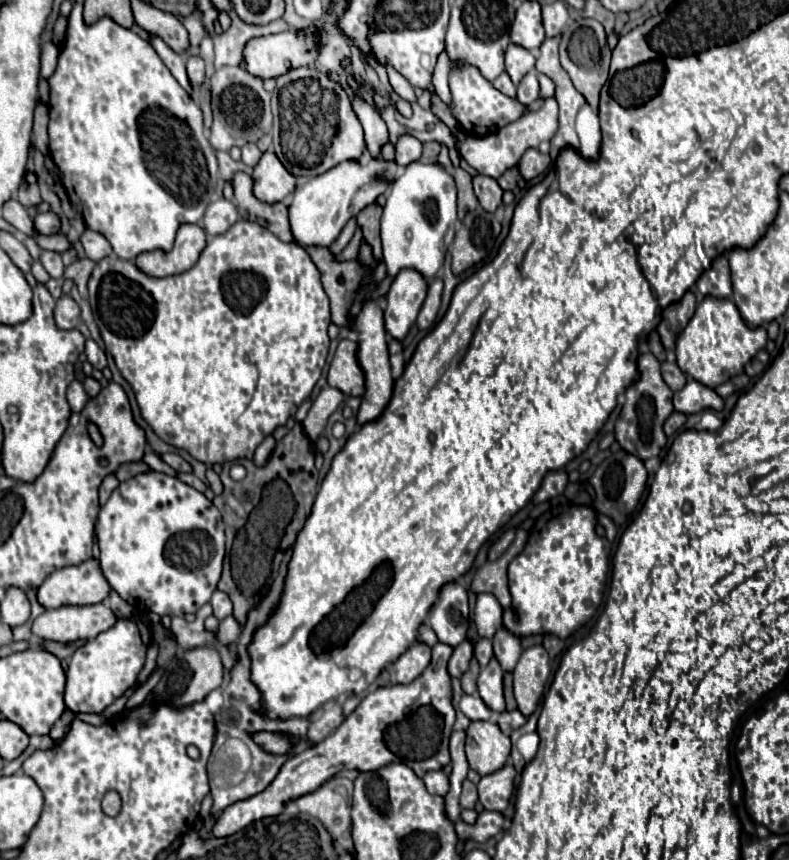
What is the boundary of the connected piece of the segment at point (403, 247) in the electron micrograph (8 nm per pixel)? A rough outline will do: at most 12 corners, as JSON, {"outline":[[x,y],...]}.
{"outline":[[409,164],[383,206],[387,276],[353,302],[383,312],[403,268],[437,276],[457,222],[441,164]]}

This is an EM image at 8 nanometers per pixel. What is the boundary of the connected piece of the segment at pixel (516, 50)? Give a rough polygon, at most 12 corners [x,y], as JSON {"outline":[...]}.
{"outline":[[511,42],[505,70],[513,84],[535,68],[535,56]]}

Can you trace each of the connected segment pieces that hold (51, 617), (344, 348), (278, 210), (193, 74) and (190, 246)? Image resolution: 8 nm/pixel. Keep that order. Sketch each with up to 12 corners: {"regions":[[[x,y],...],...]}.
{"regions":[[[107,604],[61,606],[33,622],[53,642],[93,640],[117,616]],[[339,342],[329,366],[329,386],[363,396],[357,342]],[[245,172],[231,178],[235,204],[243,220],[269,228],[283,242],[293,242],[287,206],[265,204],[253,196]],[[201,56],[187,58],[191,86],[205,82],[205,64]],[[199,224],[177,230],[171,252],[135,258],[141,272],[155,278],[181,274],[205,248]]]}

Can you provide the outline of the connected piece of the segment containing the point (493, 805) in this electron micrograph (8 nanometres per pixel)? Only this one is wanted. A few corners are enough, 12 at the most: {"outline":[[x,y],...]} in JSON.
{"outline":[[509,764],[477,784],[483,808],[503,812],[513,794]]}

